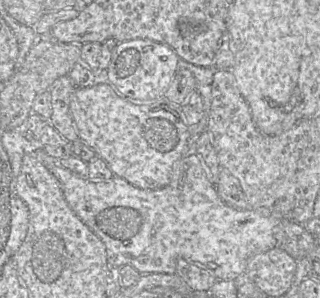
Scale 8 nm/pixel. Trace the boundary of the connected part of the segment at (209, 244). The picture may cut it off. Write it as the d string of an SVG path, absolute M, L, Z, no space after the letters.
M28 132L25 135L27 154L35 156L58 179L64 197L74 213L104 243L111 268L129 265L140 274L175 274L180 262L191 262L206 268L217 280L229 281L245 273L254 255L277 247L276 227L284 219L255 209L237 210L228 206L209 181L201 159L195 153L186 153L179 159L167 186L161 189L142 189L117 176L108 180L78 176L63 167L60 159L47 154L37 138Z

